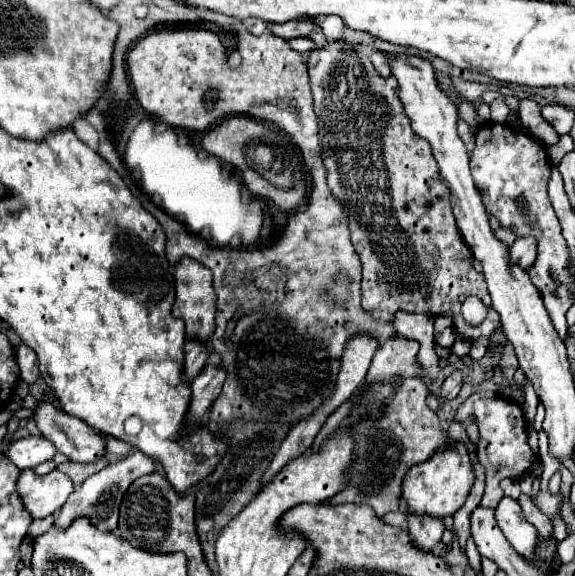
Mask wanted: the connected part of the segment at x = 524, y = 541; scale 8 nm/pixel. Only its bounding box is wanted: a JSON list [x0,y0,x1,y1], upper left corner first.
[495,497,537,559]

